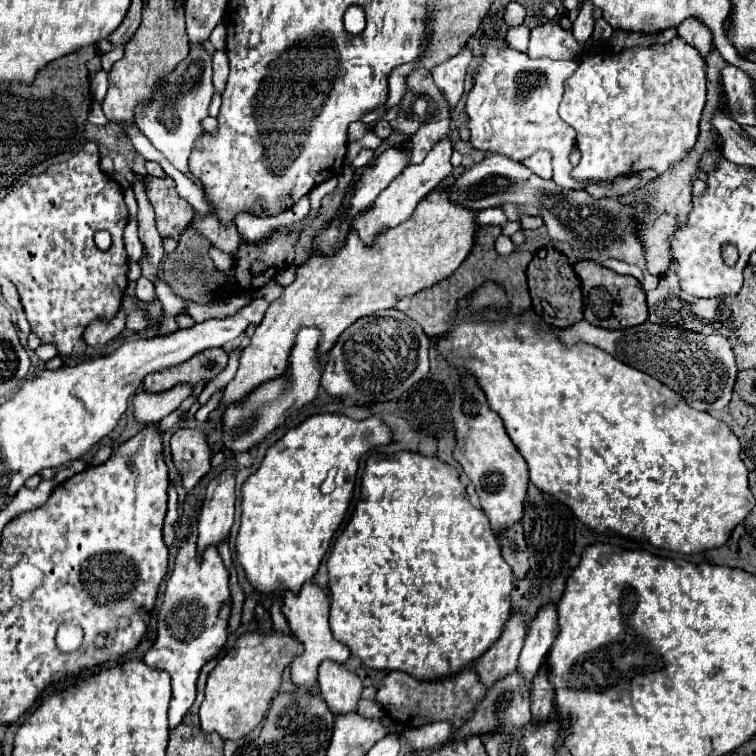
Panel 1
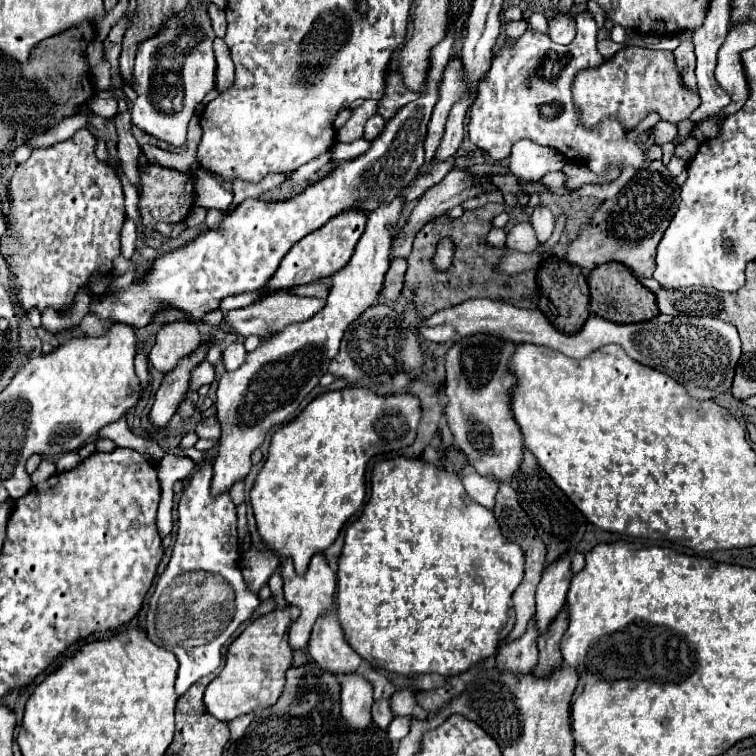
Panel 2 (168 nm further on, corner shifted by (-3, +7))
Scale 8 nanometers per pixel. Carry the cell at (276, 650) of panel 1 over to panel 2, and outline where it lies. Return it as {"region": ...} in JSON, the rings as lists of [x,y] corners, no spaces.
{"region":[[[296,606],[286,610],[272,610],[266,616],[256,618],[228,648],[226,664],[220,674],[208,684],[204,694],[204,706],[208,714],[222,722],[232,722],[242,714],[250,714],[276,704],[284,688],[284,672],[292,662],[292,648],[288,644],[288,630],[300,616]]]}

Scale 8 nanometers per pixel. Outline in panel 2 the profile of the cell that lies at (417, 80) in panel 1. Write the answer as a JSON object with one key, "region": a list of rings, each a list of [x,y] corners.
{"region":[[[390,70],[386,74],[386,92],[384,92],[384,98],[378,104],[378,114],[384,120],[390,120],[390,118],[394,118],[394,114],[400,108],[404,108],[406,104],[418,100],[420,96],[422,96],[422,92],[408,90],[408,86],[404,84],[402,74],[398,70]]]}

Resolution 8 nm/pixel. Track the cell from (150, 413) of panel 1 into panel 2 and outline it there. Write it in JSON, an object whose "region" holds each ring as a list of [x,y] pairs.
{"region":[[[206,360],[196,364],[190,372],[190,382],[188,382],[188,392],[196,392],[200,386],[210,384],[214,380],[214,366],[210,366]]]}

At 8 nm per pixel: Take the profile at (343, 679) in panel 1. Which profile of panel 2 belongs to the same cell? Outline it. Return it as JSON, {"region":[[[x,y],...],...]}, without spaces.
{"region":[[[336,608],[330,616],[320,618],[312,630],[312,638],[308,642],[308,654],[318,662],[318,666],[334,676],[342,678],[348,674],[356,674],[362,658],[348,646],[342,626],[336,616]]]}

